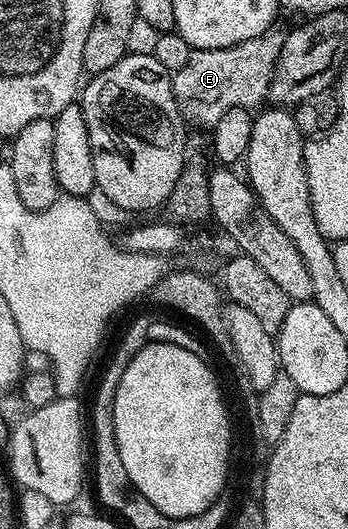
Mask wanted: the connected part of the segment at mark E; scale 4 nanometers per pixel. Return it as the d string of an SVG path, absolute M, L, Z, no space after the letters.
M279 27L266 29L257 39L245 39L245 43L237 43L224 49L196 49L188 57L188 61L180 69L175 69L171 86L173 95L179 104L179 113L188 126L200 125L206 131L214 130L217 119L229 111L229 107L245 107L251 109L255 105L262 106L271 86L271 80L277 67L277 59L281 55L281 47L285 43L287 33Z

